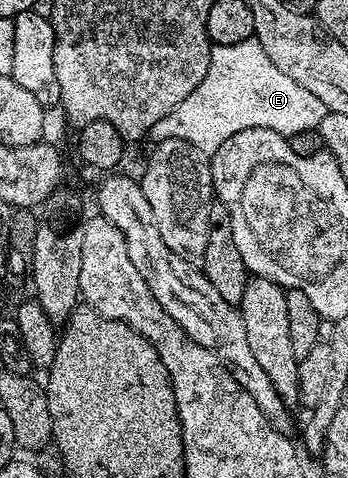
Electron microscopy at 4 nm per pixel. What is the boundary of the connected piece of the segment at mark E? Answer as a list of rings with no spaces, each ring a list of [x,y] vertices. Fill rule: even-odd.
[[[253,39],[243,44],[212,46],[207,74],[204,75],[203,82],[199,83],[182,103],[179,103],[179,107],[155,123],[147,135],[149,139],[152,138],[151,141],[154,144],[162,142],[163,139],[183,139],[184,142],[191,143],[200,153],[211,155],[239,131],[267,129],[290,137],[305,130],[320,128],[327,113],[326,105],[312,95],[311,91],[300,87],[291,76],[280,71],[279,67],[276,67],[275,63],[268,58],[267,51],[263,51],[258,42]]]

